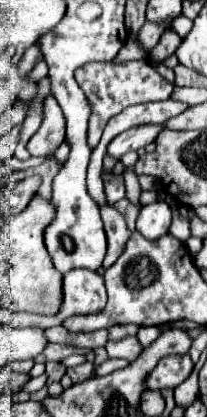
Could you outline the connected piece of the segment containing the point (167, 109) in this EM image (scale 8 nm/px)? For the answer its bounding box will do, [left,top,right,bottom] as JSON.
[98,100,186,148]

